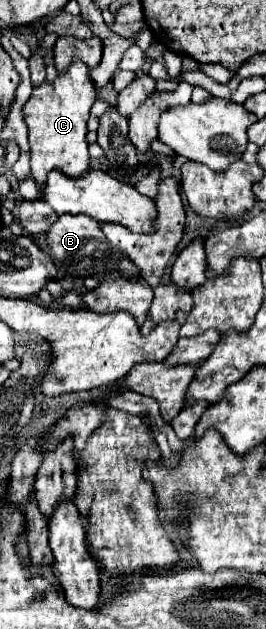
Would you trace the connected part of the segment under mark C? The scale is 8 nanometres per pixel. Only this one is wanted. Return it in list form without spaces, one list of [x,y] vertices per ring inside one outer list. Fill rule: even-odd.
[[[71,65],[57,75],[53,83],[41,83],[33,87],[29,101],[23,107],[23,117],[29,127],[29,145],[31,145],[31,173],[41,187],[47,179],[47,173],[53,169],[63,171],[69,177],[83,175],[89,169],[89,151],[87,151],[87,119],[89,109],[95,103],[95,85],[91,85],[87,65]]]

